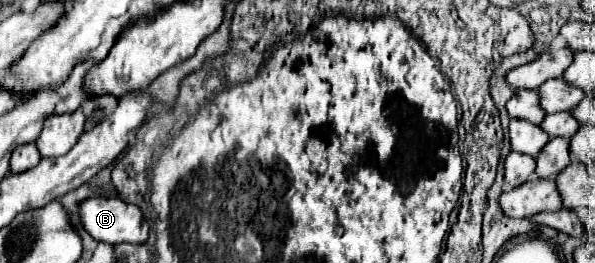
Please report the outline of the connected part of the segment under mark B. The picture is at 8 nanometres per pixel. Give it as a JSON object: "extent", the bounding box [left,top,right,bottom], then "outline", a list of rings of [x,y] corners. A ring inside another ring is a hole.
{"extent":[79,197,149,245],"outline":[[[89,197],[81,201],[79,221],[95,241],[111,245],[145,243],[149,235],[141,209],[117,197]]]}

